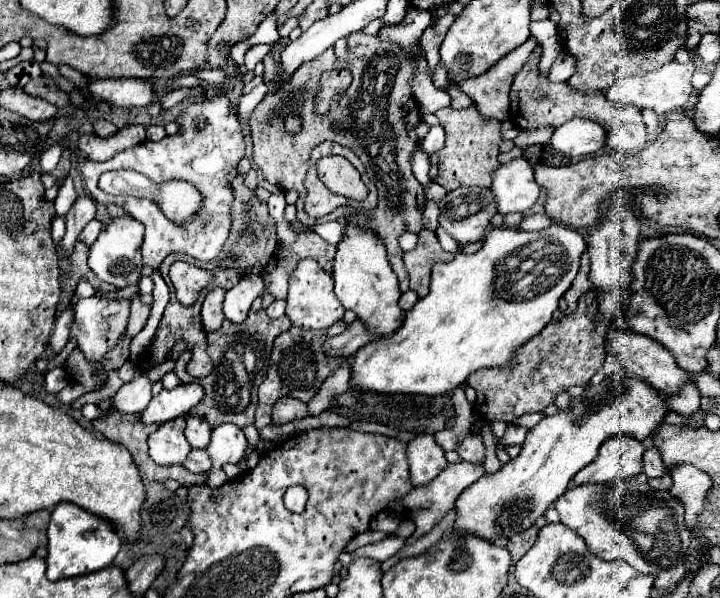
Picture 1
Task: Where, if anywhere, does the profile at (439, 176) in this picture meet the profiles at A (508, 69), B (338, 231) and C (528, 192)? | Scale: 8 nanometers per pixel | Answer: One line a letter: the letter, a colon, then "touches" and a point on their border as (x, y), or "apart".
A: touches (483, 116)
B: apart
C: touches (490, 176)

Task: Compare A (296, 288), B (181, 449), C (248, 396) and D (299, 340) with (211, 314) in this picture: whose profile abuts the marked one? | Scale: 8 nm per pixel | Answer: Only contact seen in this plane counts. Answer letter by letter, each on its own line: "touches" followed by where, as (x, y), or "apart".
A: apart
B: apart
C: touches (219, 328)
D: apart

